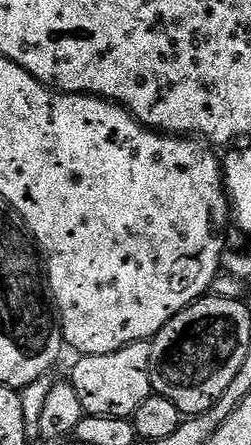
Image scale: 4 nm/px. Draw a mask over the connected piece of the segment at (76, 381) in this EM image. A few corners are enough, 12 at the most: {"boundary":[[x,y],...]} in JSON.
{"boundary":[[151,345],[82,354],[71,381],[91,416],[132,419],[153,394]]}

